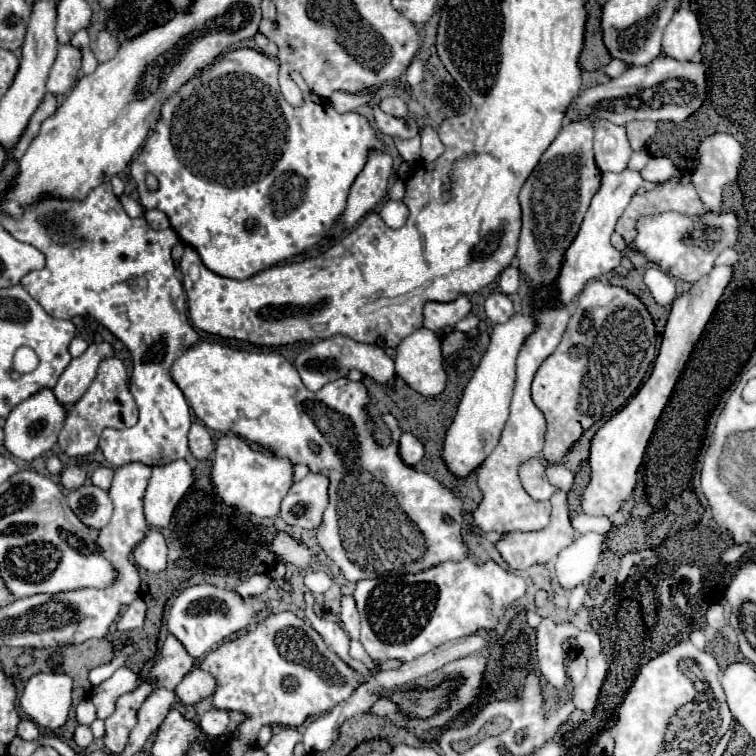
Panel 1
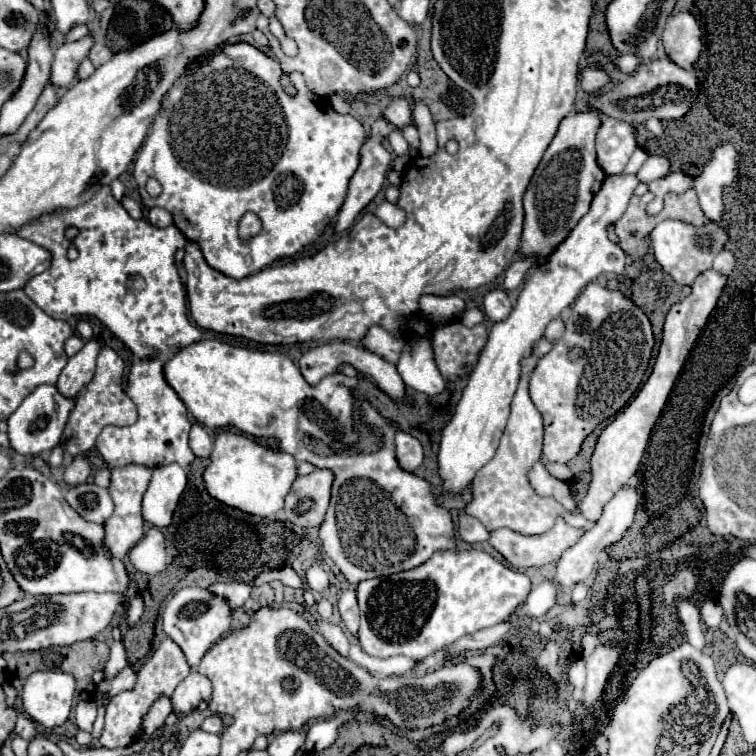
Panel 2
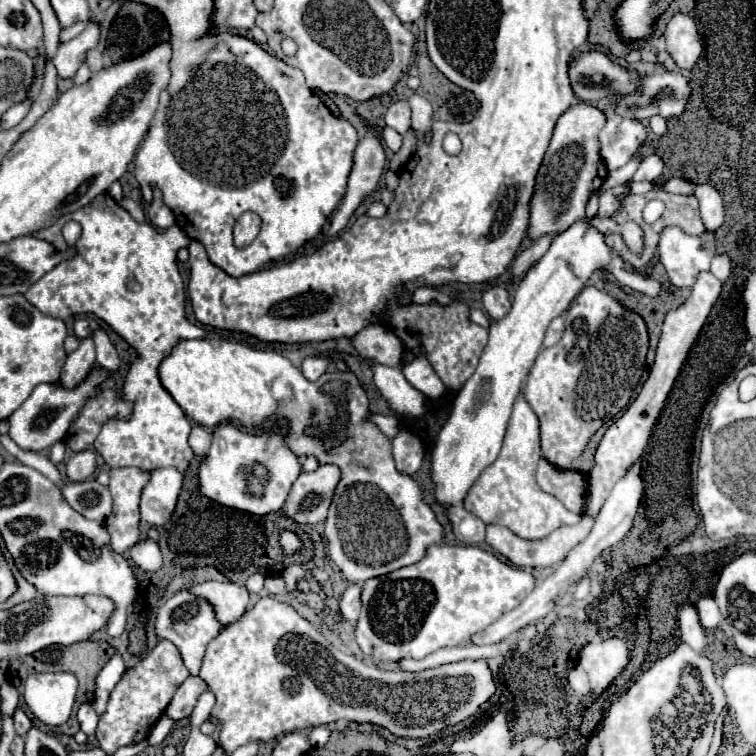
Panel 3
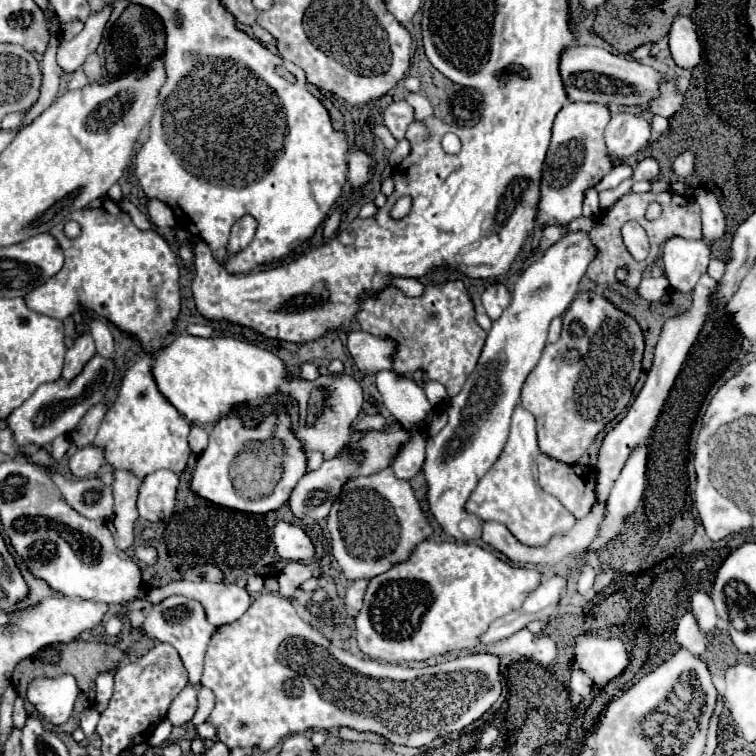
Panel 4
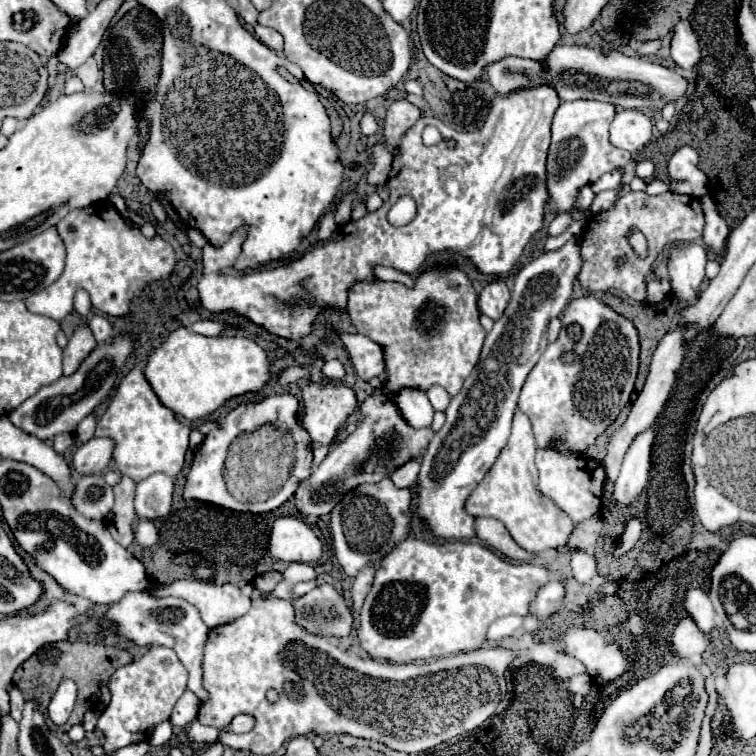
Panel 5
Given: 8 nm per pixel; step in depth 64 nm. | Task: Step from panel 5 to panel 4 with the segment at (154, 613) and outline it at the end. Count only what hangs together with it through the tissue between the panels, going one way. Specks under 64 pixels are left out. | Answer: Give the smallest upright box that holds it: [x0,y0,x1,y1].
[128,596,216,726]

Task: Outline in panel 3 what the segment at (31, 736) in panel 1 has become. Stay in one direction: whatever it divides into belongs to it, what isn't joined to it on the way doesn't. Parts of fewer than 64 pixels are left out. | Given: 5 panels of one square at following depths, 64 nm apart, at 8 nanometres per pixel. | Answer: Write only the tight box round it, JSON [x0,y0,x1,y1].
[14,708,32,738]

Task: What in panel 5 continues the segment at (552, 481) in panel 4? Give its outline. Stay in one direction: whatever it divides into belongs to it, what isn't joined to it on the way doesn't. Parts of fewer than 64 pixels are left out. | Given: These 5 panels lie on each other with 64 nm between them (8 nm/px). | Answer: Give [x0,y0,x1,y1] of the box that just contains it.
[536,450,604,524]

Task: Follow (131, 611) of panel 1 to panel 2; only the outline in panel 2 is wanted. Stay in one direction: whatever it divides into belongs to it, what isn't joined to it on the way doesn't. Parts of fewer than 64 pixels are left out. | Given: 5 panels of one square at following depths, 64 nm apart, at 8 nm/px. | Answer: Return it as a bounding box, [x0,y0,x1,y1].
[124,596,144,626]

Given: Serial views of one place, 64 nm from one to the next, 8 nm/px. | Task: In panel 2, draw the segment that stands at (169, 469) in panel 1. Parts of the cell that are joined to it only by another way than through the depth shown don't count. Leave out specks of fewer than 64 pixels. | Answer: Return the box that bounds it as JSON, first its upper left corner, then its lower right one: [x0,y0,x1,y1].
[142,462,188,528]

